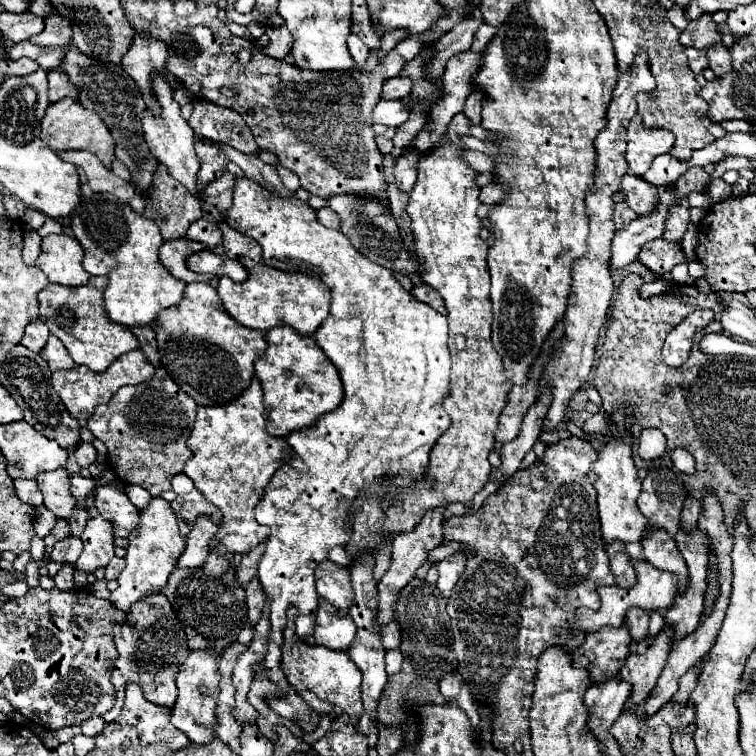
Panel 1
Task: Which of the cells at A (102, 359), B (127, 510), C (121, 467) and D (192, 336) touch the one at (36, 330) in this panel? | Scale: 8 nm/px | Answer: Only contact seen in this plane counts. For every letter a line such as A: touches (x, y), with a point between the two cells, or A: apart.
A: touches (45, 324)
B: apart
C: apart
D: apart

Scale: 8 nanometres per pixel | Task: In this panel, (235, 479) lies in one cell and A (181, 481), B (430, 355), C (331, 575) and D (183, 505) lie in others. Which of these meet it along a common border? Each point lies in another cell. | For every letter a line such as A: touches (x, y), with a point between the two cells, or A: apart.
A: touches (190, 478)
B: touches (260, 497)
C: apart
D: touches (205, 498)

